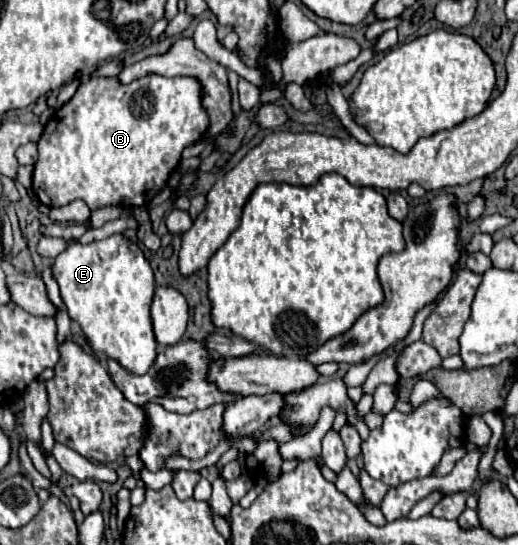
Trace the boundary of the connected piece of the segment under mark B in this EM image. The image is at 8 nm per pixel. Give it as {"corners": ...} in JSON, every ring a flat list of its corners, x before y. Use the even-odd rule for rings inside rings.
{"corners":[[145,76,133,84,121,84,117,78,91,78,81,84,75,96,59,108,45,124,39,140,39,160,33,172,33,190,41,204,49,208,67,206,73,200,83,200,91,210,119,204,143,206,163,186,181,160,181,152,203,140,209,128,207,110,201,104,203,86,191,76]]}

